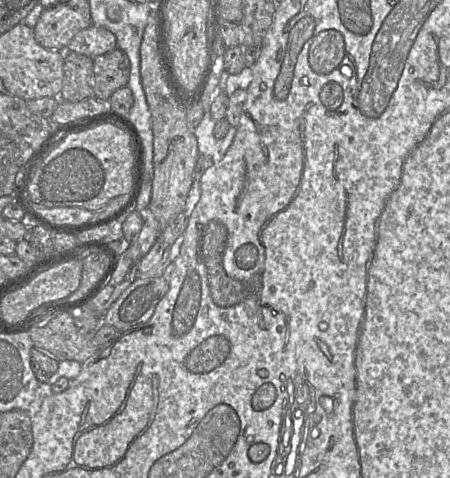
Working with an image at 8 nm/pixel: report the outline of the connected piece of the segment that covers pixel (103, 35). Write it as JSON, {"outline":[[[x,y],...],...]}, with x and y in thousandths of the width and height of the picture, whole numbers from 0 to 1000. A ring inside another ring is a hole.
{"outline":[[[202,52],[178,65],[153,90],[149,107],[198,121],[242,111],[260,100],[258,75],[233,56]]]}

